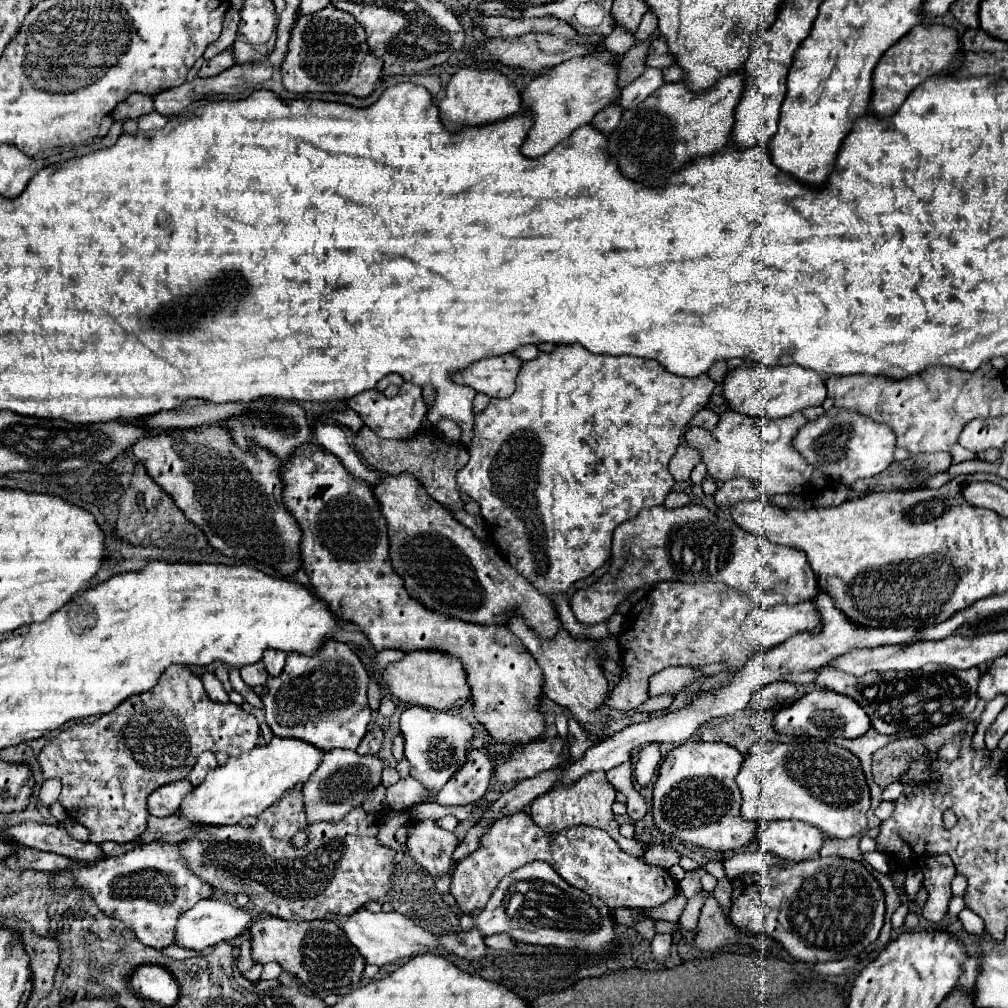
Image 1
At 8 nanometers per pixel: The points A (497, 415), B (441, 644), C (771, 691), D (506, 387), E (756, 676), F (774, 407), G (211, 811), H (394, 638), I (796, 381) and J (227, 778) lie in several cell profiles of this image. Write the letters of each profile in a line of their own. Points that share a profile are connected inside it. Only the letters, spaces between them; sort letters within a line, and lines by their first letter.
A
B H
C
D
E
F I
G J

